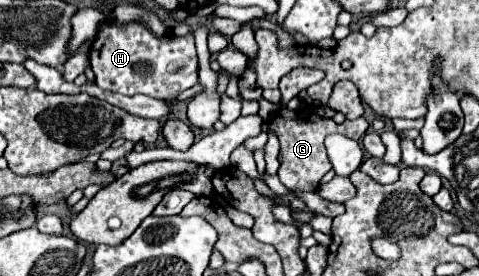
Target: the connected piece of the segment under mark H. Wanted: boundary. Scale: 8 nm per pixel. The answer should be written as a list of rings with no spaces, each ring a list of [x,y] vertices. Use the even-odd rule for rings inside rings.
[[[106,19],[88,53],[96,85],[120,95],[148,95],[160,101],[174,101],[178,93],[198,83],[198,57],[194,37],[156,37],[140,23],[114,23]]]

